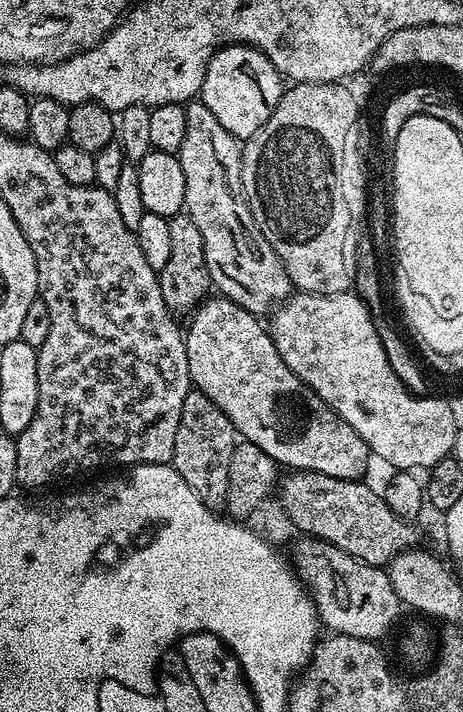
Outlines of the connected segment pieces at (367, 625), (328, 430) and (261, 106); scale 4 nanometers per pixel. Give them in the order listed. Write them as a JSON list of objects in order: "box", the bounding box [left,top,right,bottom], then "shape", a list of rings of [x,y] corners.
[{"box":[294,538,402,642],"shape":[[[300,538],[296,544],[296,560],[294,568],[303,585],[312,597],[312,603],[316,605],[318,620],[333,633],[349,636],[350,638],[362,638],[373,642],[383,641],[383,636],[396,624],[396,619],[402,613],[402,605],[398,594],[394,592],[394,586],[390,586],[390,578],[383,567],[374,564],[364,564],[358,558],[338,550],[338,546],[328,543],[327,540],[315,538]]]},{"box":[184,298,369,480],"shape":[[[227,298],[205,299],[199,308],[191,313],[188,328],[184,332],[184,345],[186,346],[186,358],[190,366],[190,378],[194,385],[195,391],[206,394],[206,398],[210,398],[210,402],[214,402],[220,410],[226,414],[226,418],[230,418],[230,422],[234,422],[237,433],[243,439],[250,441],[255,446],[260,447],[277,462],[288,470],[299,470],[302,472],[317,472],[318,474],[330,474],[330,478],[342,478],[343,480],[360,480],[366,470],[366,460],[369,454],[368,444],[362,442],[362,438],[356,431],[345,422],[338,413],[333,412],[328,405],[322,402],[322,398],[318,398],[318,394],[314,394],[308,385],[303,384],[298,378],[298,374],[294,374],[294,370],[290,370],[290,366],[286,366],[286,362],[282,362],[282,358],[278,354],[278,350],[272,341],[272,333],[267,327],[260,325],[261,317],[255,312],[247,312],[243,306],[236,304],[233,300]]]},{"box":[199,44,285,142],"shape":[[[225,44],[210,58],[199,99],[230,134],[243,142],[268,121],[285,91],[285,81],[266,54],[248,44]]]}]

